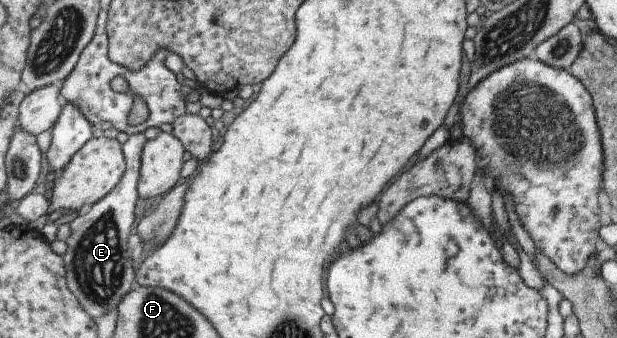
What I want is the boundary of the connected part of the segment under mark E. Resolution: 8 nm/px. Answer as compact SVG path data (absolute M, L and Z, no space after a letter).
M142 132L128 135L126 142L121 145L124 158L124 173L116 186L104 194L86 214L76 216L70 226L71 234L64 240L66 242L66 254L64 270L66 270L66 286L72 292L72 296L82 304L84 312L92 316L92 320L104 316L106 312L117 308L118 302L131 291L134 284L135 271L130 260L130 254L126 250L126 241L130 235L130 228L134 222L134 207L138 197L140 152L146 138Z

